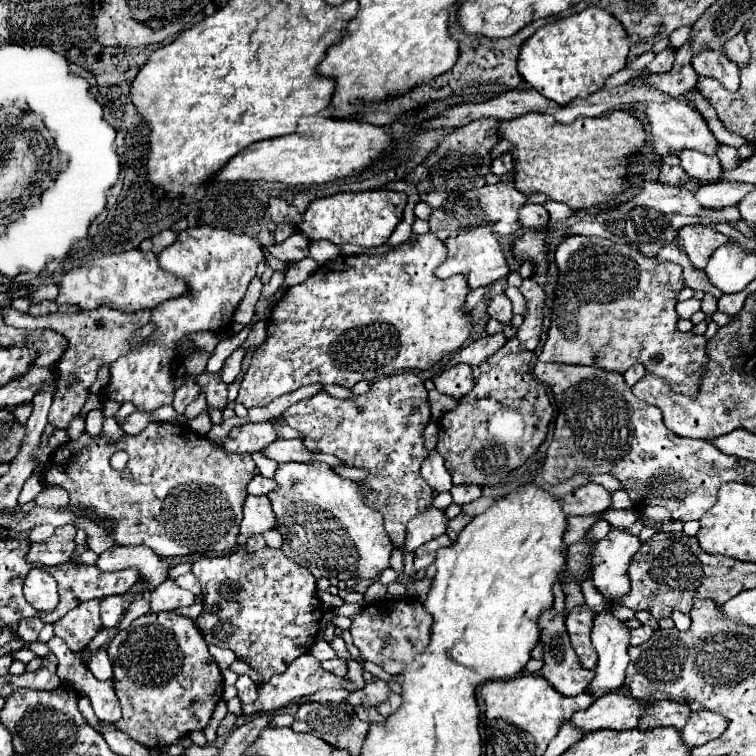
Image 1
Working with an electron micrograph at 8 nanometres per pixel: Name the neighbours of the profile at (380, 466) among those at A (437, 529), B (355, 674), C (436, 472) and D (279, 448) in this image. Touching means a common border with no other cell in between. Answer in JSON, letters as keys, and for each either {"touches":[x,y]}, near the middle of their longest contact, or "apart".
{"A":{"touches":[410,520]},"B":"apart","C":{"touches":[421,473]},"D":{"touches":[307,447]}}

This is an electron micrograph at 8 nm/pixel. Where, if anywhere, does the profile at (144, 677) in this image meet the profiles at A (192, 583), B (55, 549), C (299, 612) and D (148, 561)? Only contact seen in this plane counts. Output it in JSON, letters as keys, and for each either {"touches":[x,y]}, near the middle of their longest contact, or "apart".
{"A":"apart","B":"apart","C":{"touches":[200,631]},"D":"apart"}

